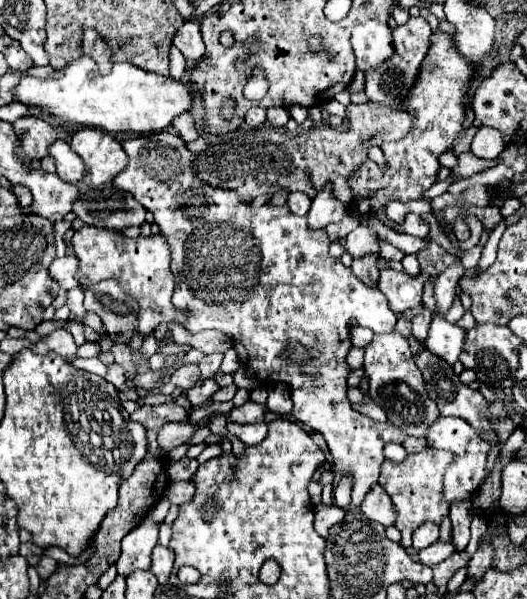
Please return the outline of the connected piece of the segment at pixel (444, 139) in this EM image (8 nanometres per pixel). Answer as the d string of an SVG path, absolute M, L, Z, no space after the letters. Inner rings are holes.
M433 33L429 51L419 67L419 75L415 81L417 85L411 87L405 101L401 103L403 109L413 115L413 127L401 141L381 145L385 155L383 169L375 161L365 159L365 163L349 175L349 187L355 195L355 201L365 199L373 217L383 221L379 213L387 207L391 199L397 199L401 203L421 199L423 191L427 191L437 181L437 171L441 167L437 157L449 151L463 131L465 105L461 105L461 97L471 83L471 75L473 67L465 63L465 57L461 57L453 49L451 35Z

